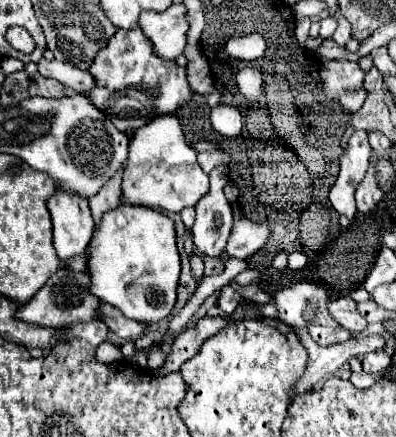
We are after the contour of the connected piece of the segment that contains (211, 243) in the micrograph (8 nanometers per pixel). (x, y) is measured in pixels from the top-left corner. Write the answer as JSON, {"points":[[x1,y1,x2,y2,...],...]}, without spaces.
{"points":[[223,166,213,168,209,174,209,192,195,204,197,218,191,234,195,246,205,256,219,256,233,228,231,204,223,194,227,180,227,170]]}

